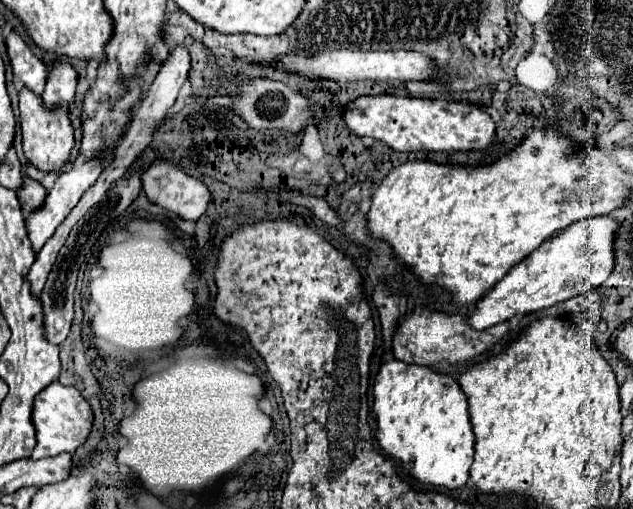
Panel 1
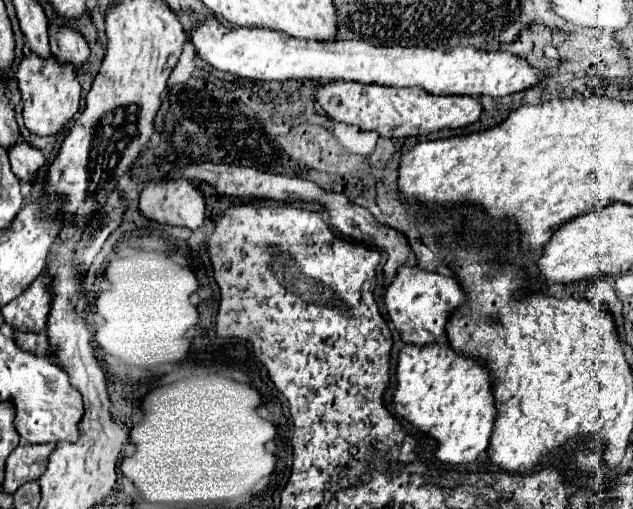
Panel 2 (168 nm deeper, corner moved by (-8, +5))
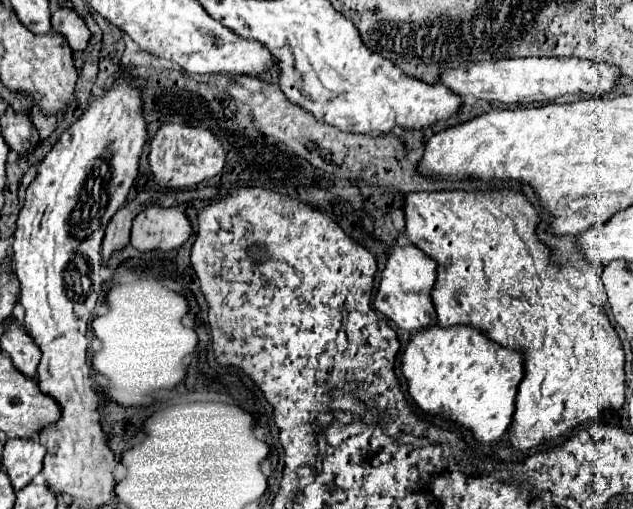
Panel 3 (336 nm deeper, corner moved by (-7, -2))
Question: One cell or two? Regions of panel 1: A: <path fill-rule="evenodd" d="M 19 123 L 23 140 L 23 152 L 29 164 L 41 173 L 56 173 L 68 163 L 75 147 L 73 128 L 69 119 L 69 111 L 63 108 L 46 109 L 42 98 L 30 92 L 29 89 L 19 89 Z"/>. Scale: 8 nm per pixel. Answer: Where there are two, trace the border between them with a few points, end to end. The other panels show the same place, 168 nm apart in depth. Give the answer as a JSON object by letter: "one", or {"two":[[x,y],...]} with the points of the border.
{"A":"one"}

